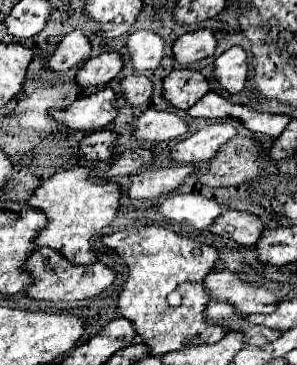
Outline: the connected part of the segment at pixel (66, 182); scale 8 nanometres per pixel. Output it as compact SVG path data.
M74 167L60 171L44 181L28 201L32 207L40 207L48 215L48 225L36 237L36 245L56 249L76 265L92 265L98 261L98 253L92 249L90 241L114 221L120 209L122 187L110 181L96 183L90 179L90 171L92 167Z

